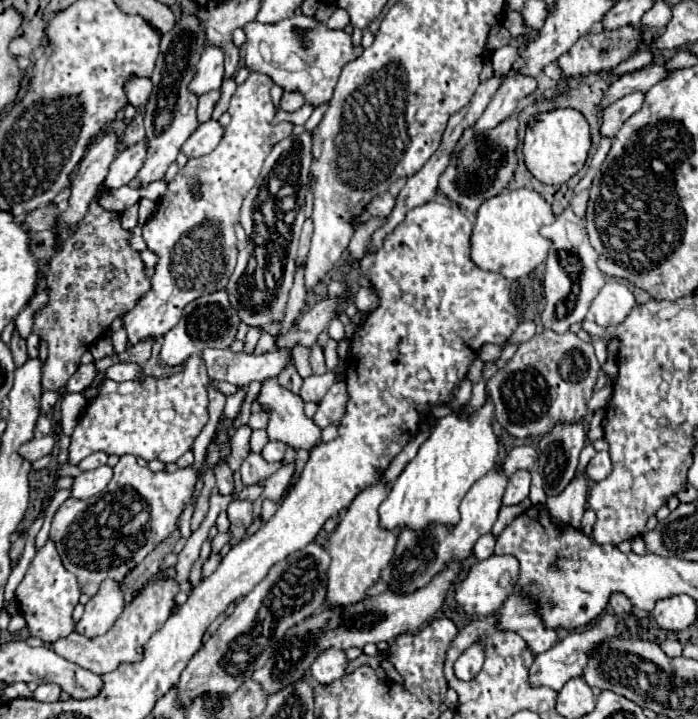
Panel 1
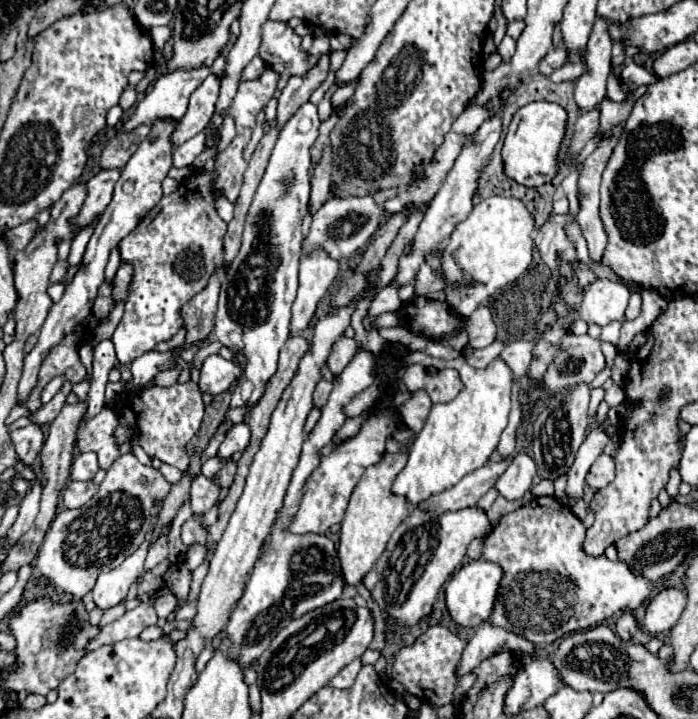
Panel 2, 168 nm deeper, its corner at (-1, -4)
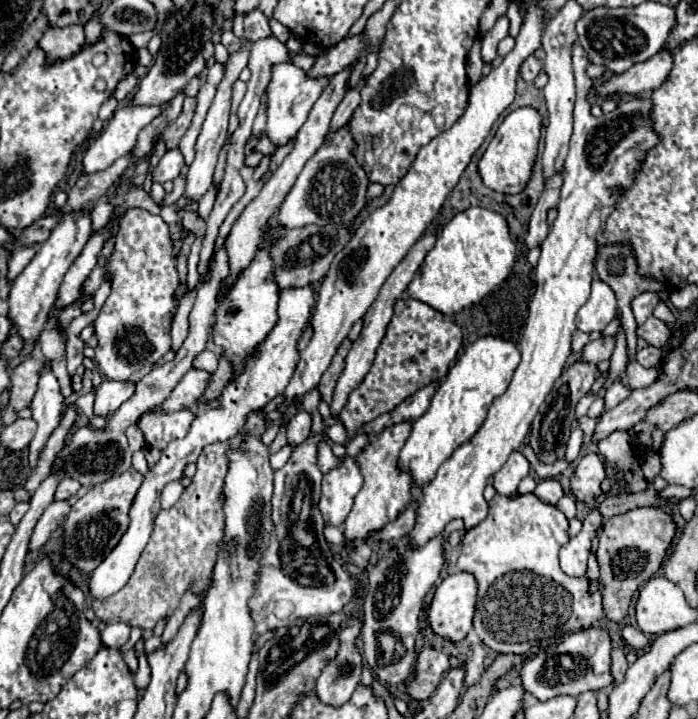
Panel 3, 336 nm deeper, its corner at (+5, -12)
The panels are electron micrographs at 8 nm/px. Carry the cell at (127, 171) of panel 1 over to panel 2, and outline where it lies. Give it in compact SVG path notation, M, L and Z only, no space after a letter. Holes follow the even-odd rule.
M100 170L86 182L86 190L88 190L86 200L84 200L78 216L74 216L70 220L70 224L74 224L78 232L82 228L90 226L96 220L96 216L100 216L104 212L104 208L108 206L112 190L114 190L114 180L118 180L118 172L120 170Z

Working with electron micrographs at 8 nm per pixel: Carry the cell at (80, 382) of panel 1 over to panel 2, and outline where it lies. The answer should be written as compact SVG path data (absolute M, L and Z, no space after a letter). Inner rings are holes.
M65 381L62 388L58 390L58 394L48 404L40 406L36 412L30 414L32 424L36 424L36 426L48 426L48 424L52 424L52 420L58 416L58 412L62 410L62 406L66 402L66 396L72 392L72 387L71 382Z

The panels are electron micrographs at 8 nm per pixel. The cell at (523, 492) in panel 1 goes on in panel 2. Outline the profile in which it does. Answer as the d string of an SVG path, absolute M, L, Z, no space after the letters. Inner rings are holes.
M518 452L512 456L506 472L496 480L498 492L508 500L520 500L532 486L532 478L536 476L536 464L526 452Z

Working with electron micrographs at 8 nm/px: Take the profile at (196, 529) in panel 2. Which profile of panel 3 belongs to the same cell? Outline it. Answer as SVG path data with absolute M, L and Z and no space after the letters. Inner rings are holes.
M237 434L225 442L204 448L196 462L198 470L192 484L184 488L182 498L170 510L162 510L156 516L150 542L144 548L128 584L108 600L94 600L92 608L100 620L108 624L122 620L130 626L154 628L162 616L170 616L176 610L180 596L188 586L194 588L194 594L206 586L218 556L218 542L224 538L220 492L224 488L224 476L228 474L228 449L237 449L241 441L241 434Z

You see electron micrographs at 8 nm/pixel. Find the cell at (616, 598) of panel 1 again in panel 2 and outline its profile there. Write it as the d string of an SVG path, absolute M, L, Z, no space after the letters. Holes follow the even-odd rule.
M624 614L618 622L616 622L616 632L618 632L618 636L624 640L624 642L630 642L630 638L632 638L632 634L638 630L638 626L636 626L636 620L634 620L634 616L632 614Z

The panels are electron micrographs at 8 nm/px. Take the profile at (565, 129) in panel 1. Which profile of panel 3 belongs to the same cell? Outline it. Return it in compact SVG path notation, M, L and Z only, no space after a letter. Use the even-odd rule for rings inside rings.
M518 108L504 118L488 150L484 152L482 160L478 162L480 176L488 188L502 192L502 194L516 194L528 186L532 178L536 154L538 154L540 130L542 130L542 116L534 108Z

